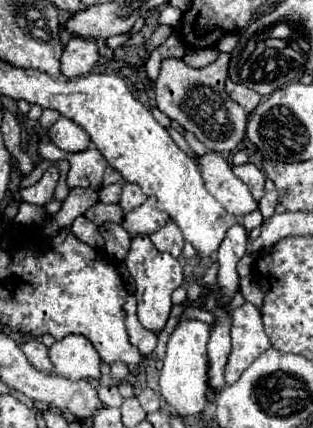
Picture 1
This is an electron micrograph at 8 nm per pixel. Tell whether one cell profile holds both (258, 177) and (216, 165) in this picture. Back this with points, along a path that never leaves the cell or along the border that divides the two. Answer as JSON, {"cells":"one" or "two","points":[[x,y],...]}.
{"cells":"two","points":[[232,165],[232,171],[235,173],[235,176],[238,176],[239,180],[242,180],[249,187],[253,198],[259,201]]}

